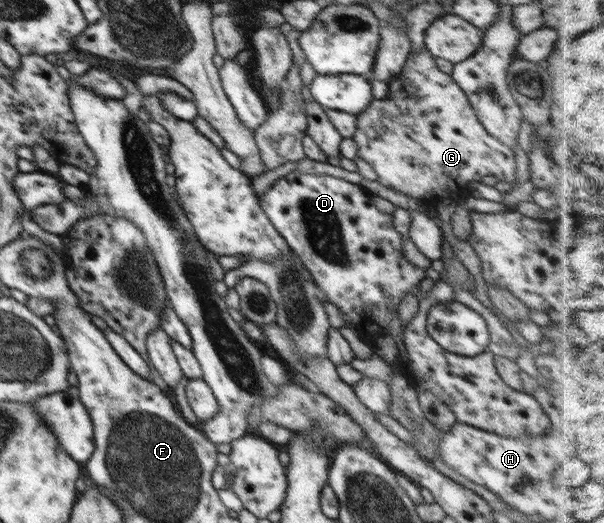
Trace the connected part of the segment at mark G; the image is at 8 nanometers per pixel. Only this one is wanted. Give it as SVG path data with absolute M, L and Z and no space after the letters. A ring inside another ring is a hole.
M429 50L409 54L401 71L387 84L386 97L374 98L372 104L357 116L358 131L353 137L358 147L358 156L372 164L381 185L414 199L437 202L441 198L451 197L452 193L455 196L467 194L465 185L471 181L481 182L485 175L493 175L499 181L507 181L510 184L515 181L517 163L513 150L487 133L465 92L450 74L438 68L436 57L429 53Z

